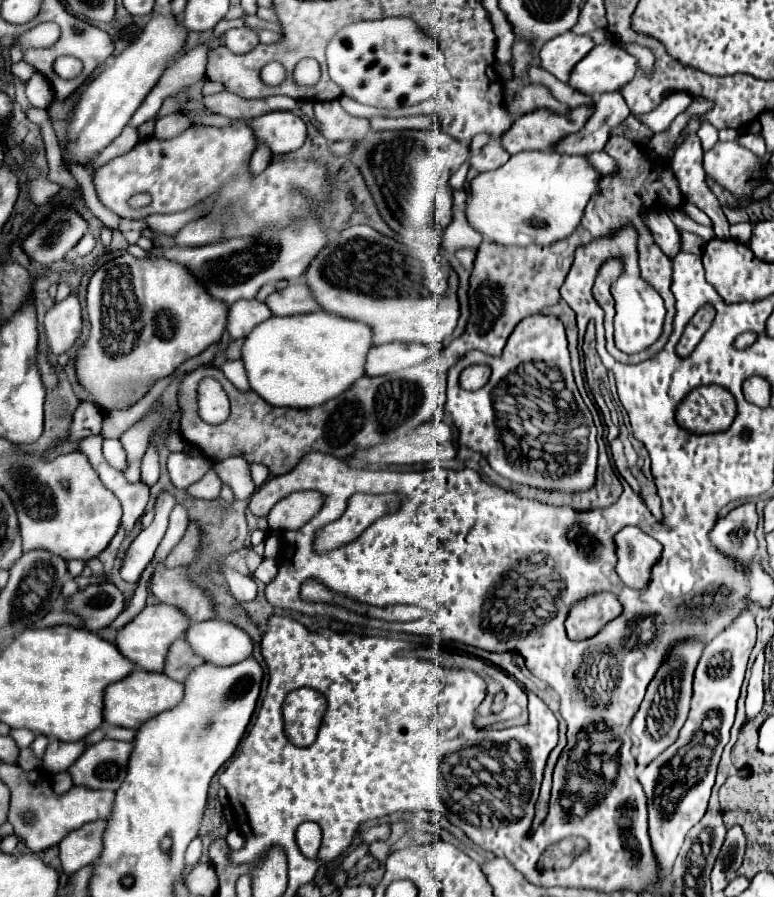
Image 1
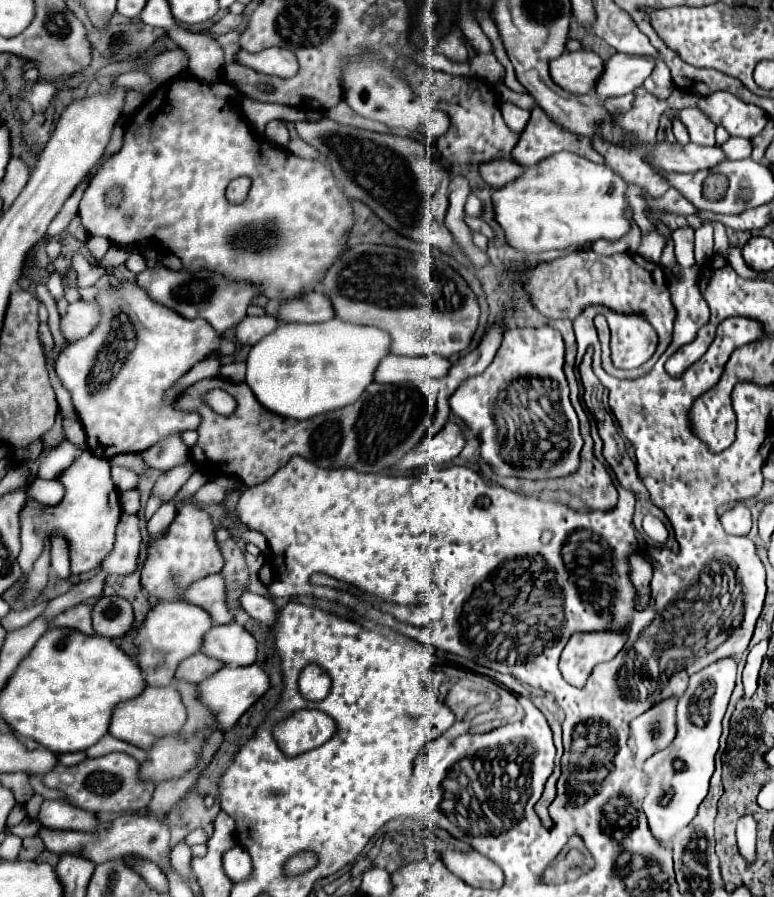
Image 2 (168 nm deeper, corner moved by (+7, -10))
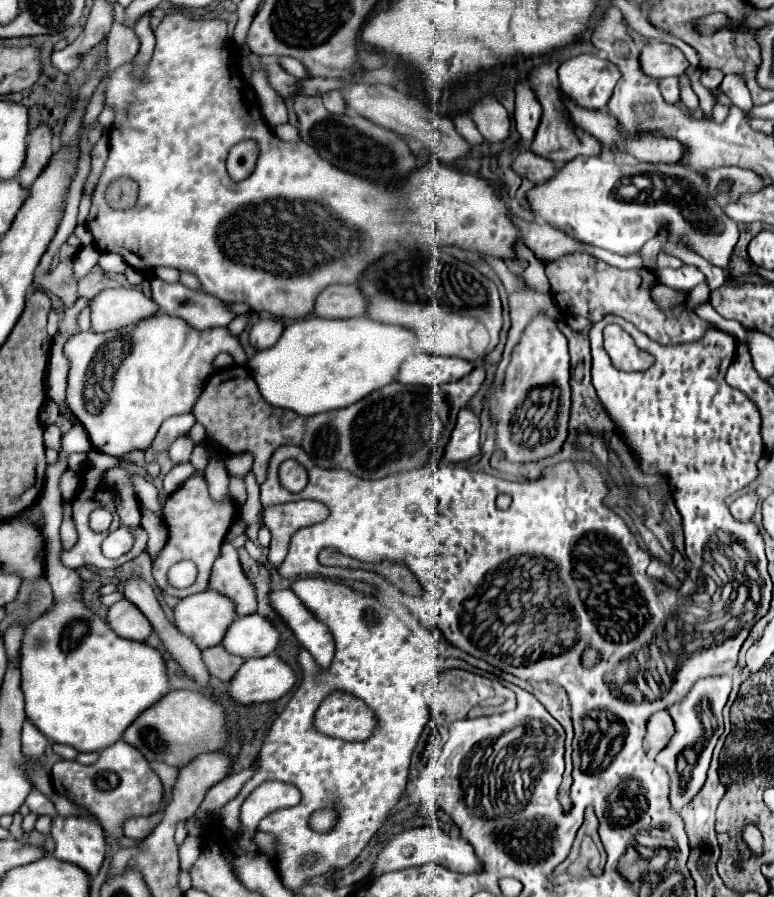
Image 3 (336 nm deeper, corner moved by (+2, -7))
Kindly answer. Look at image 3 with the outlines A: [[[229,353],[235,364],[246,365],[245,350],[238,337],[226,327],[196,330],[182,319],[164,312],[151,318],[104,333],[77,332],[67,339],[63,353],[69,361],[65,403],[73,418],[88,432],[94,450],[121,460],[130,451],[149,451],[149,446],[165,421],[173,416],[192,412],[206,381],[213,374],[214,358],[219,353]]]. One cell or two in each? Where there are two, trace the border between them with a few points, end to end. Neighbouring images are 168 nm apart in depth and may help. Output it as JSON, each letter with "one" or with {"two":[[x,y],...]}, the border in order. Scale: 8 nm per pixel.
{"A":"one"}

